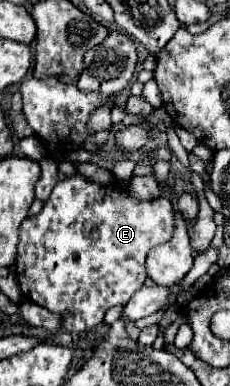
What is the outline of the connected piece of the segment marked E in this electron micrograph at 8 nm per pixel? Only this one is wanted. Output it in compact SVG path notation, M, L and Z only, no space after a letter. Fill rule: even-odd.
M74 174L60 180L38 216L26 218L20 226L18 258L16 258L16 280L26 300L48 308L60 316L60 328L66 332L88 332L104 320L110 306L124 306L136 290L142 288L146 270L144 258L150 248L164 244L172 238L174 216L168 198L152 202L140 202L128 194L126 188L112 184L102 186L84 180Z

